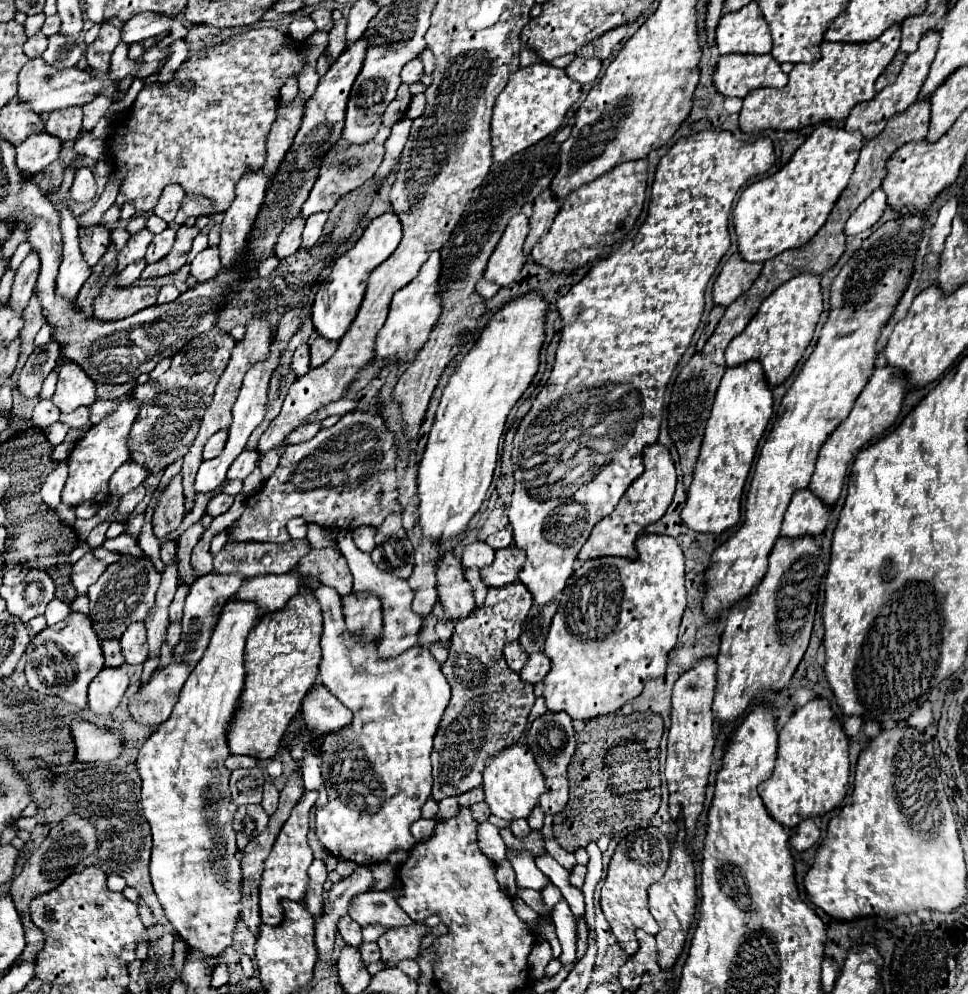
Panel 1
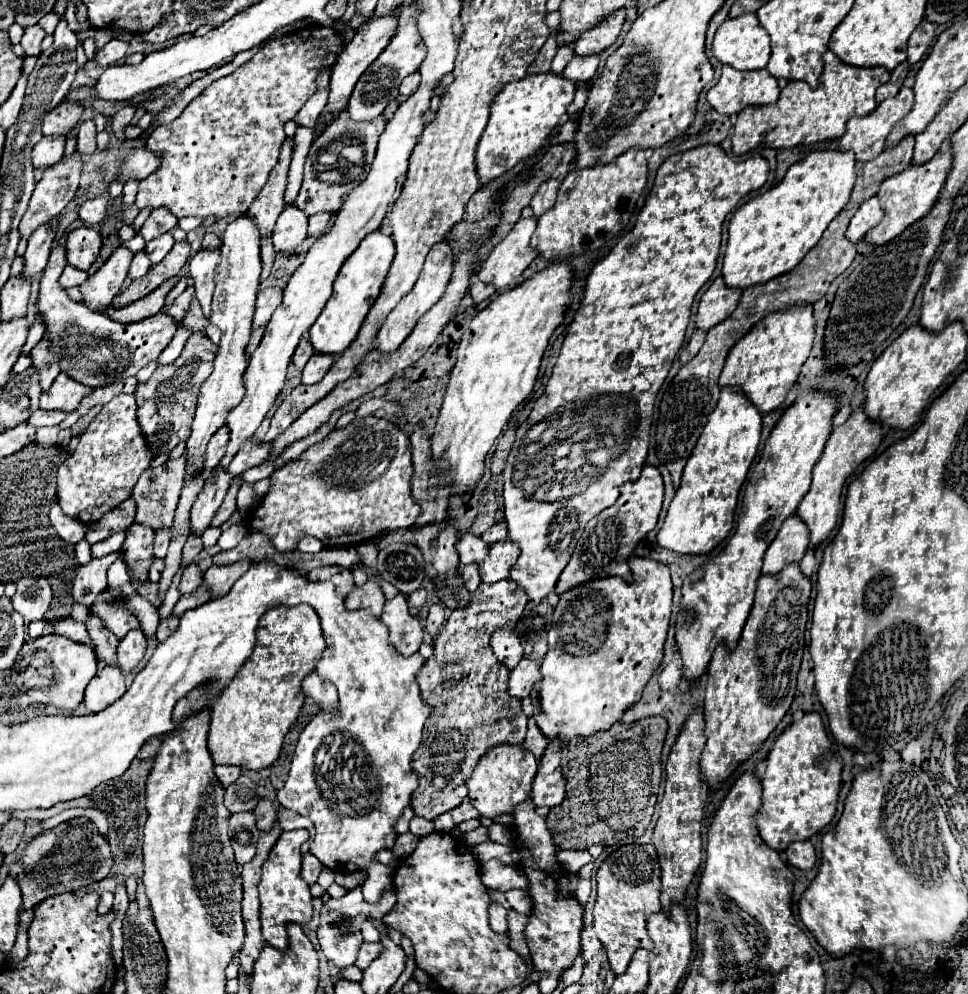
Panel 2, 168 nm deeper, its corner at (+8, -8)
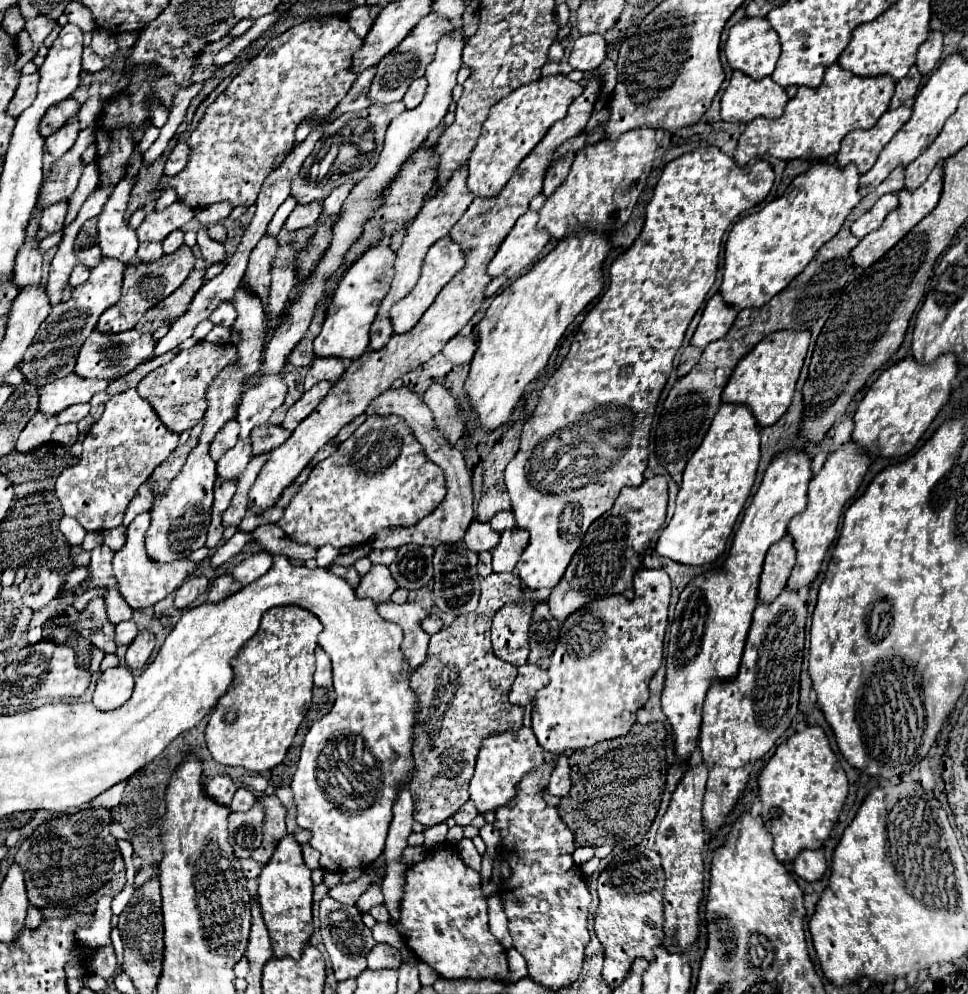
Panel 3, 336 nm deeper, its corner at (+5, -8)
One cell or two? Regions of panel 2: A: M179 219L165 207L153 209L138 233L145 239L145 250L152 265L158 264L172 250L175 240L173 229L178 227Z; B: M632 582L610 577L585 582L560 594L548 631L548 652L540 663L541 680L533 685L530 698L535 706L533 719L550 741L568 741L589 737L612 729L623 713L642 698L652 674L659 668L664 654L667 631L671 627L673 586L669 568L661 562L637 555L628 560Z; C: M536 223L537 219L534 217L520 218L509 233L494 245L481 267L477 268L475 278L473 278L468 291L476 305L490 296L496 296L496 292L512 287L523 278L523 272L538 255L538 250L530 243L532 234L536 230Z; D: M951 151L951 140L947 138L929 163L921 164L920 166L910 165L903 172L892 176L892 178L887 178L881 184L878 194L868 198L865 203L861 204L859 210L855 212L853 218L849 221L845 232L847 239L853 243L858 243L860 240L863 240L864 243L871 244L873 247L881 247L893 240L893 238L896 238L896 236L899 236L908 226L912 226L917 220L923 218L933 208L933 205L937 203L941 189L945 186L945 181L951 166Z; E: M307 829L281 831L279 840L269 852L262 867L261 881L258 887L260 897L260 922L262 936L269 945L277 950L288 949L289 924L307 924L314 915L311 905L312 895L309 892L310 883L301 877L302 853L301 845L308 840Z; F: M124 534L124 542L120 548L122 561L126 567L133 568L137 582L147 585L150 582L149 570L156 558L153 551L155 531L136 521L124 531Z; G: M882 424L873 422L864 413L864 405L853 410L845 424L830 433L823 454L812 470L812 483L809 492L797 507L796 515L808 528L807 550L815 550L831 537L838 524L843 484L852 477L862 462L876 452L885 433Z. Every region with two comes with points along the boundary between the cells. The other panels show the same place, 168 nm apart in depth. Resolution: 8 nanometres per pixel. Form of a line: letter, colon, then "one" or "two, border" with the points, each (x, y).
A: two, border (171, 231), (166, 231), (151, 241), (146, 242)
B: one
C: two, border (475, 278), (490, 283), (497, 291)
D: two, border (877, 195), (876, 197), (883, 214), (863, 239)
E: one
F: one
G: one

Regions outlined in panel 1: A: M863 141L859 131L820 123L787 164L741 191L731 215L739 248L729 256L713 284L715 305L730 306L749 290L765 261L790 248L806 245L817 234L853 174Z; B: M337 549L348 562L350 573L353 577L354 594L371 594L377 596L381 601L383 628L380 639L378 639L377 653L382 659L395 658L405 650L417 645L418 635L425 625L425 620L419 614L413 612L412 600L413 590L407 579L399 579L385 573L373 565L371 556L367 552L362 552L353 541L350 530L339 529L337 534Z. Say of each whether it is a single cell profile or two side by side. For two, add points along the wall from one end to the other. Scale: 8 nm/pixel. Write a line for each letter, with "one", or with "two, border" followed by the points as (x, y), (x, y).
A: two, border (739, 251), (744, 259), (764, 262)
B: one

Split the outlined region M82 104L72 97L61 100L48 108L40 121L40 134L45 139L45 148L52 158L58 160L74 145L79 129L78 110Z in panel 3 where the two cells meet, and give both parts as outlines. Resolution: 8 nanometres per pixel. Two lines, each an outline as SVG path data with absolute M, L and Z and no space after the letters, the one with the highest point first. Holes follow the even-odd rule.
M72 97L61 100L55 106L48 108L46 115L40 121L40 134L46 139L47 136L61 130L68 123L69 118L77 116L82 104Z
M77 116L69 118L68 123L62 126L61 130L46 137L45 148L52 158L58 160L58 158L61 158L62 155L74 145L78 133L81 132L78 120L79 118Z

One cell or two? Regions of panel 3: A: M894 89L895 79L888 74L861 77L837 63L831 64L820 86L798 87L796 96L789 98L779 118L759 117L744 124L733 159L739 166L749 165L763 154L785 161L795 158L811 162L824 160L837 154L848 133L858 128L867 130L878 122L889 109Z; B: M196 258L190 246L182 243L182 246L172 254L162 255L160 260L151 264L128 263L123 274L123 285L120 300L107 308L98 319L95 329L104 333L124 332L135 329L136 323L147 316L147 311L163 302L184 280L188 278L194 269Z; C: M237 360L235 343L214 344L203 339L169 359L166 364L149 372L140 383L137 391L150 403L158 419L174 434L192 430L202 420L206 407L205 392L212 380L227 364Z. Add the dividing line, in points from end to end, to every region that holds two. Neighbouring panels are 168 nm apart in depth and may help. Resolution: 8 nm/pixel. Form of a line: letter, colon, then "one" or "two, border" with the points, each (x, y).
A: one
B: one
C: one

